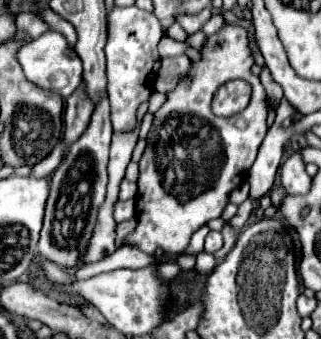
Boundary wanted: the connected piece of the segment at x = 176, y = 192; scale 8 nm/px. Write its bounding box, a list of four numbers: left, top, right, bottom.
[125,23,267,255]

